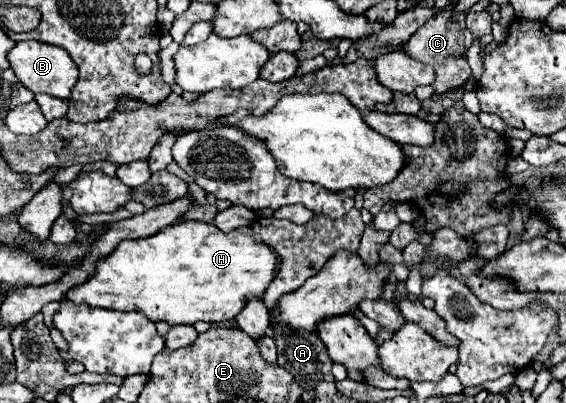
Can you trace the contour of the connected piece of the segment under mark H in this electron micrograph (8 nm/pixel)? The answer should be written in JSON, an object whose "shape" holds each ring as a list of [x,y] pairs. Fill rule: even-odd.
{"shape":[[[181,220],[151,238],[121,242],[111,256],[97,262],[95,274],[83,284],[69,288],[65,298],[93,308],[135,310],[147,320],[163,320],[171,326],[201,320],[223,324],[235,320],[245,306],[247,294],[261,298],[277,270],[279,260],[275,252],[267,244],[255,242],[249,228],[225,234],[215,224]]]}

